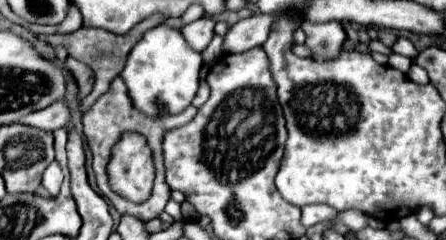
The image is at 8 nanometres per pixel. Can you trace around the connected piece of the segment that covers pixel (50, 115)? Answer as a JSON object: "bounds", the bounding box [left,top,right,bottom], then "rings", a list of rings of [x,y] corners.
{"bounds":[21,100,69,130],"rings":[[[59,100],[57,104],[51,104],[49,108],[41,110],[41,112],[31,112],[29,116],[23,116],[21,124],[29,124],[41,130],[57,130],[69,124],[69,106],[65,100]]]}

